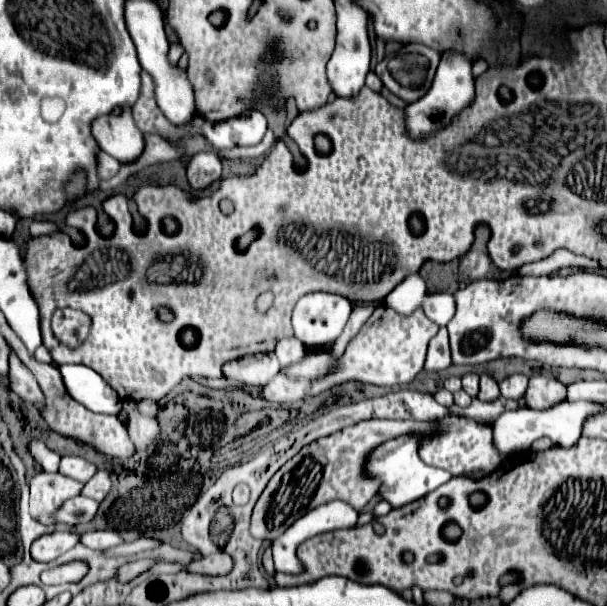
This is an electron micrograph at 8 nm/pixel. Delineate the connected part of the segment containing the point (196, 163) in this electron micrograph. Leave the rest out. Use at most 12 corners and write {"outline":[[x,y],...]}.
{"outline":[[217,151],[193,155],[187,179],[205,189],[221,177]]}

